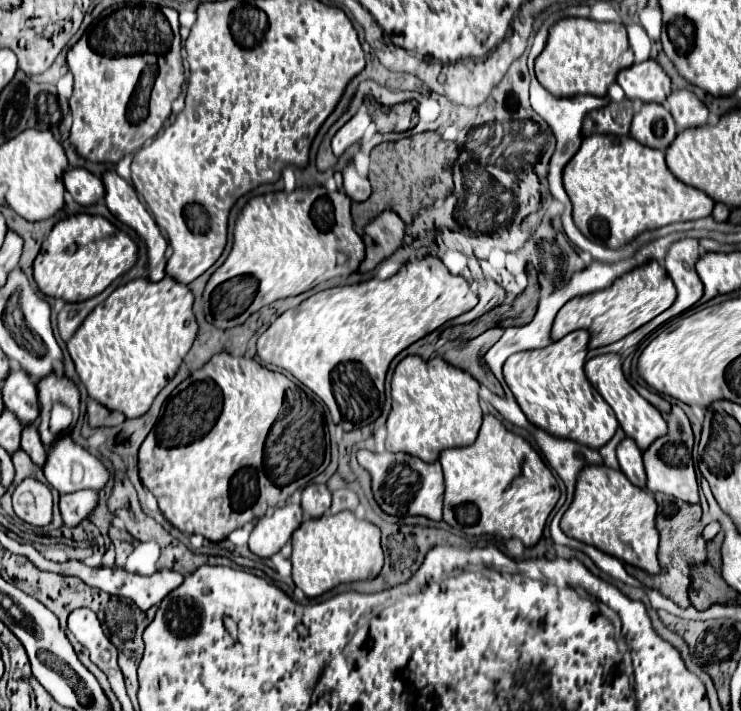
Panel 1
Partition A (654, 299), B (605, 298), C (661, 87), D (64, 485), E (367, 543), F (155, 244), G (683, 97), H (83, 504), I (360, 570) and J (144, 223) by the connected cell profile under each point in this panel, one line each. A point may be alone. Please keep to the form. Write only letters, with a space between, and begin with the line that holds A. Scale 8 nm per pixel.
A B
C
D
E I
F J
G
H

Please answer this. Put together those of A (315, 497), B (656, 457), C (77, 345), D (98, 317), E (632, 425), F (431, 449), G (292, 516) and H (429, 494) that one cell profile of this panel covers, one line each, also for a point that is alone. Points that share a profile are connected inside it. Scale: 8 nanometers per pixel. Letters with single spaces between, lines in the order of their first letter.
A
B
C D
E
F
G
H

